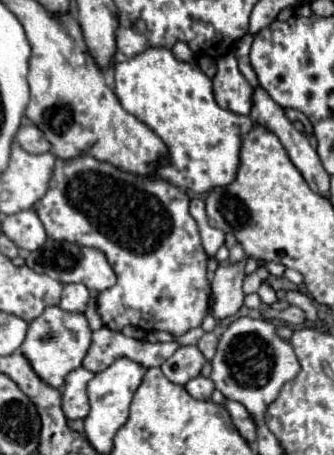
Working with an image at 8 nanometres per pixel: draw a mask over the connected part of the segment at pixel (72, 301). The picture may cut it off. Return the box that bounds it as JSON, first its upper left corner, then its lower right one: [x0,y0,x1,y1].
[59,283,91,313]

